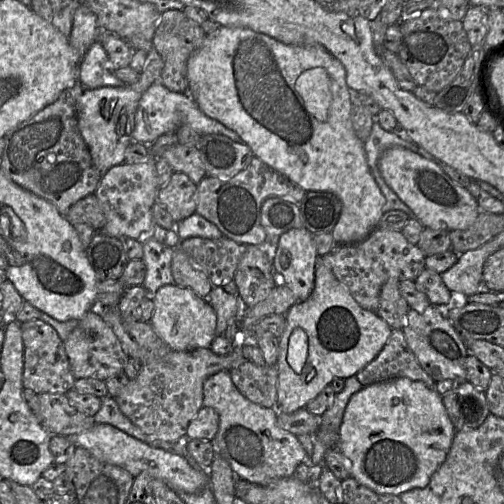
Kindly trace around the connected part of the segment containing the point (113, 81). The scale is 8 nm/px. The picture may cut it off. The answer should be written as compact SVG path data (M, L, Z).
M95 42L82 58L78 83L84 90L124 86L125 84L114 75L114 70L103 46Z

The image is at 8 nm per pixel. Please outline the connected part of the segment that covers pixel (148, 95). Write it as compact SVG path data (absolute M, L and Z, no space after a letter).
M155 82L141 95L134 116L134 128L131 133L132 143L149 145L162 135L175 132L187 125L199 135L221 134L237 143L244 143L241 137L222 123L204 114L188 93L176 93Z

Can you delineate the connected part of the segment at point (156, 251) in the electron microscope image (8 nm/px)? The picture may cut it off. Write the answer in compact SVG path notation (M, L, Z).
M148 235L137 240L143 244L142 260L146 267L142 285L148 295L153 296L162 286L174 283L171 272L174 249L159 243Z

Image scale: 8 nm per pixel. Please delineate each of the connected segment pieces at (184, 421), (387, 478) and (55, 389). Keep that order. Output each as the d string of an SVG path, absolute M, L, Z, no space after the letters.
M236 344L232 352L220 356L210 348L190 352L171 350L163 359L143 364L138 376L129 380L114 399L120 411L143 433L153 439L176 442L185 436L189 423L203 407L205 380L246 361L242 349L242 344Z
M393 378L390 380L363 386L350 398L340 426L338 450L345 457L347 462L350 461L351 477L355 478L359 483L379 494L391 494L399 496L403 492L406 492L413 488L425 488L429 484L432 475L445 461L456 432L457 430L455 429L451 419L449 418L448 413L442 402L442 396L440 396L435 391L435 389L429 388L421 381L413 381L409 378Z
M35 319L21 323L21 333L24 348L22 376L24 389L30 389L36 394L66 394L72 390L76 379L70 368L64 342L55 329L46 322Z

